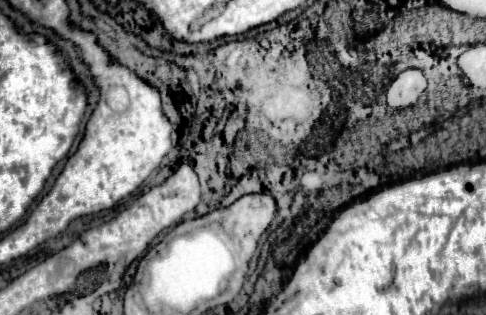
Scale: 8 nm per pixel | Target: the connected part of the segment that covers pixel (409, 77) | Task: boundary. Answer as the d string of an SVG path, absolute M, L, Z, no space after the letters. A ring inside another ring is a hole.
M418 68L402 70L386 90L388 106L406 108L406 106L416 104L416 100L426 90L426 86L428 86L428 78L422 70Z

